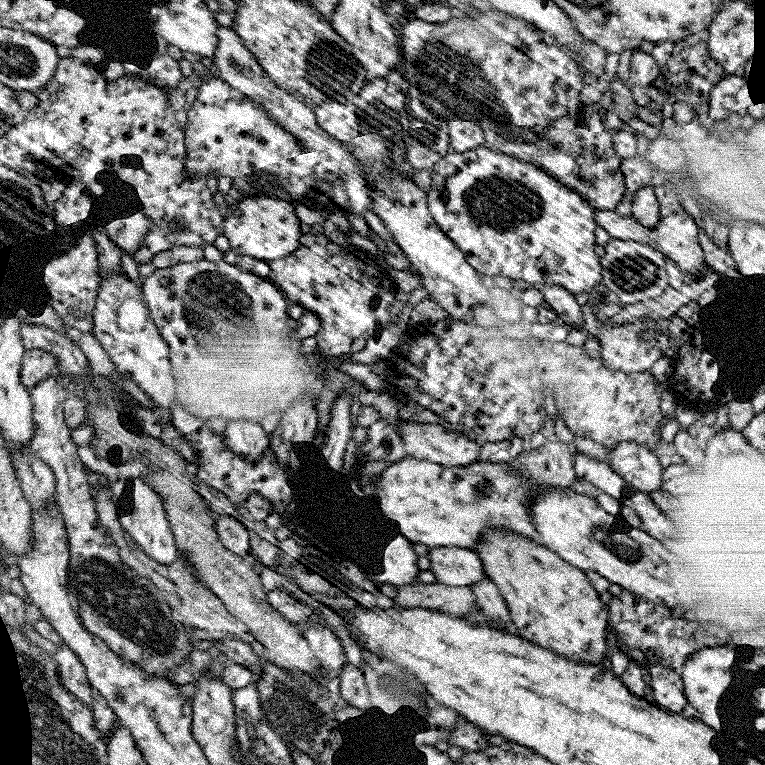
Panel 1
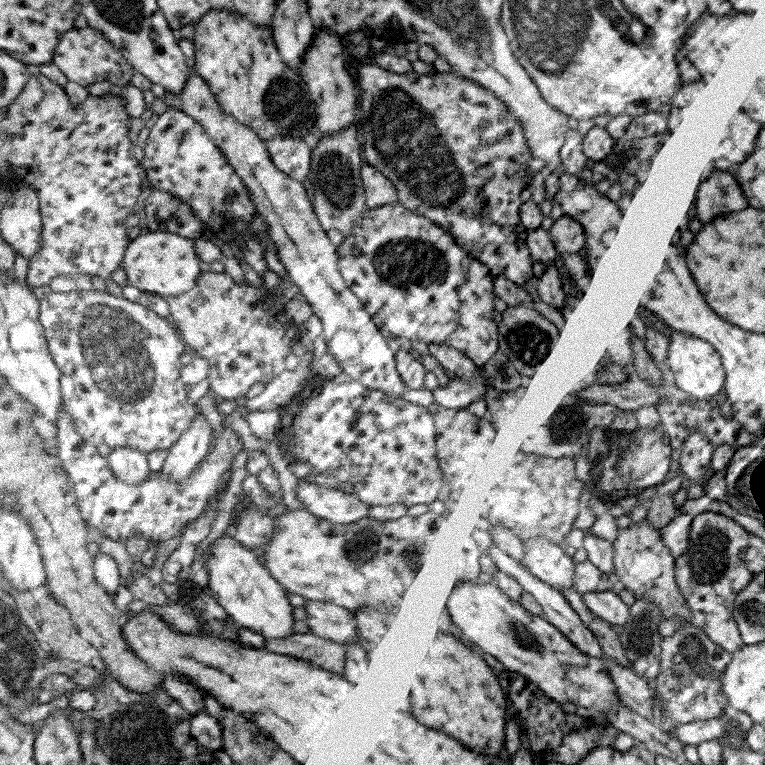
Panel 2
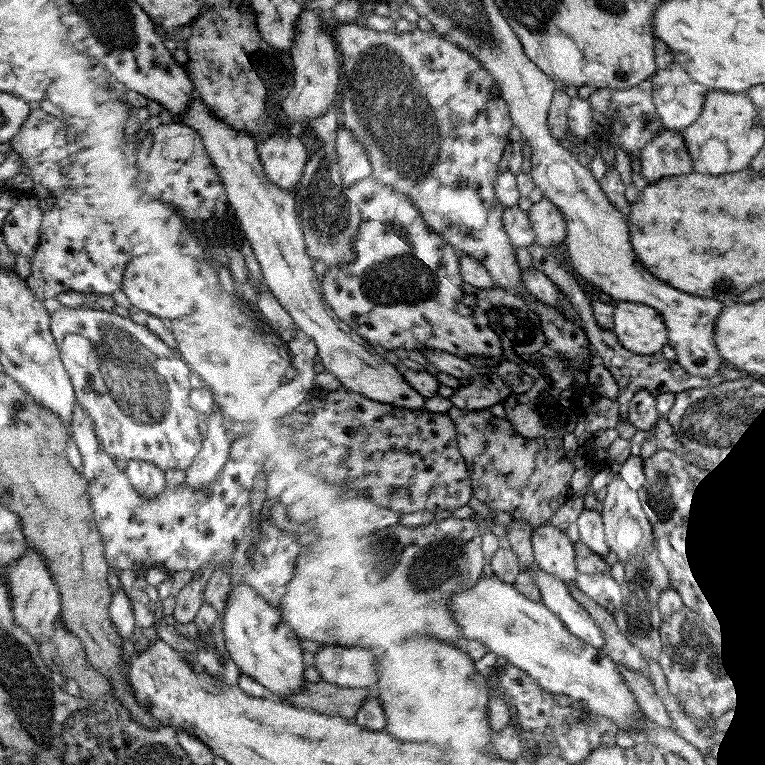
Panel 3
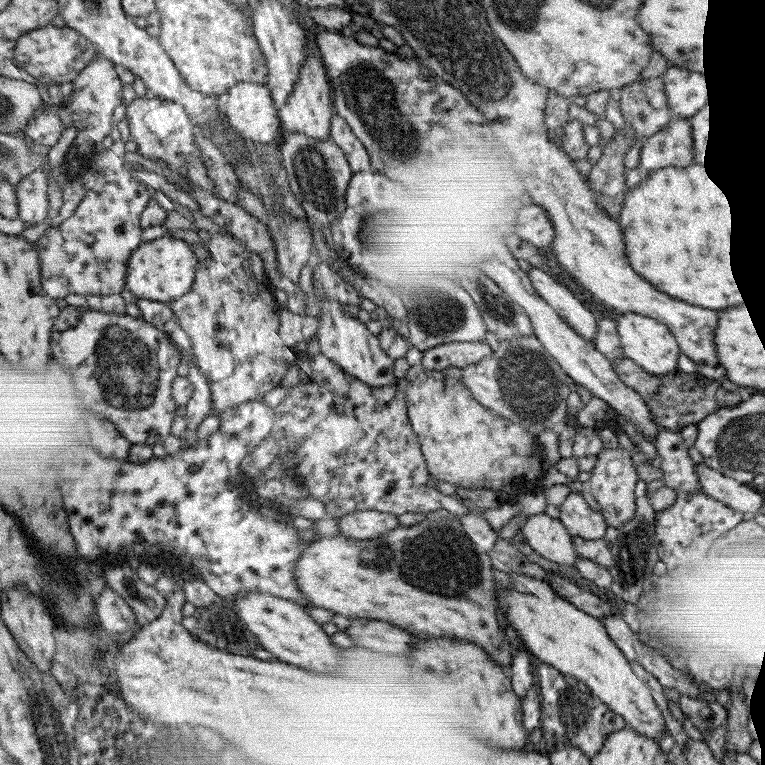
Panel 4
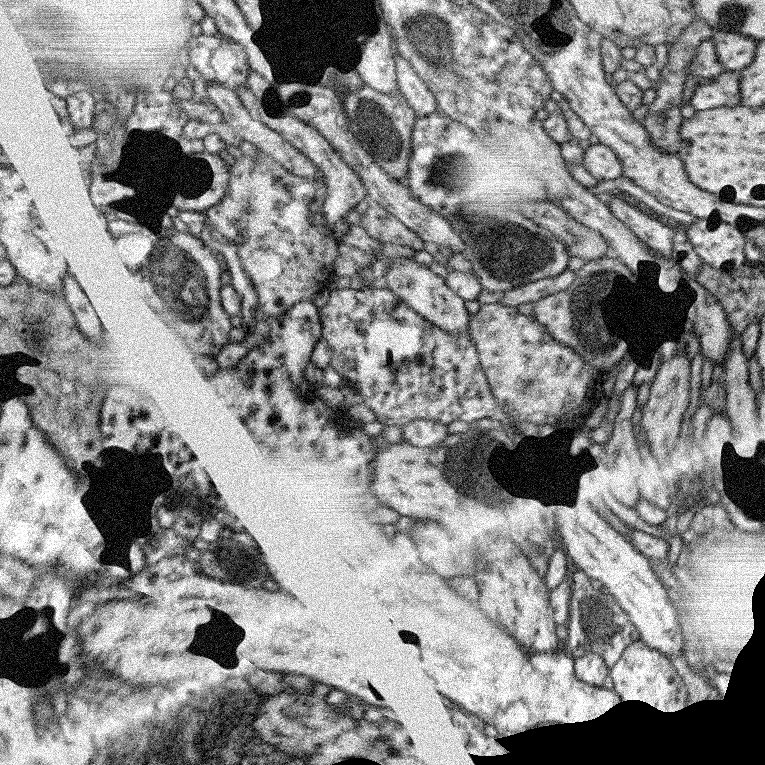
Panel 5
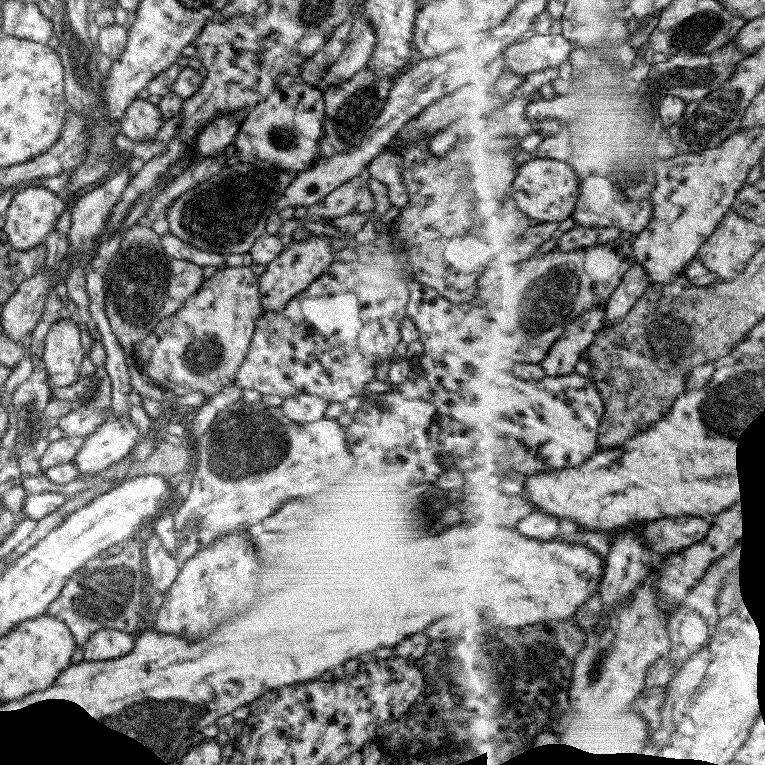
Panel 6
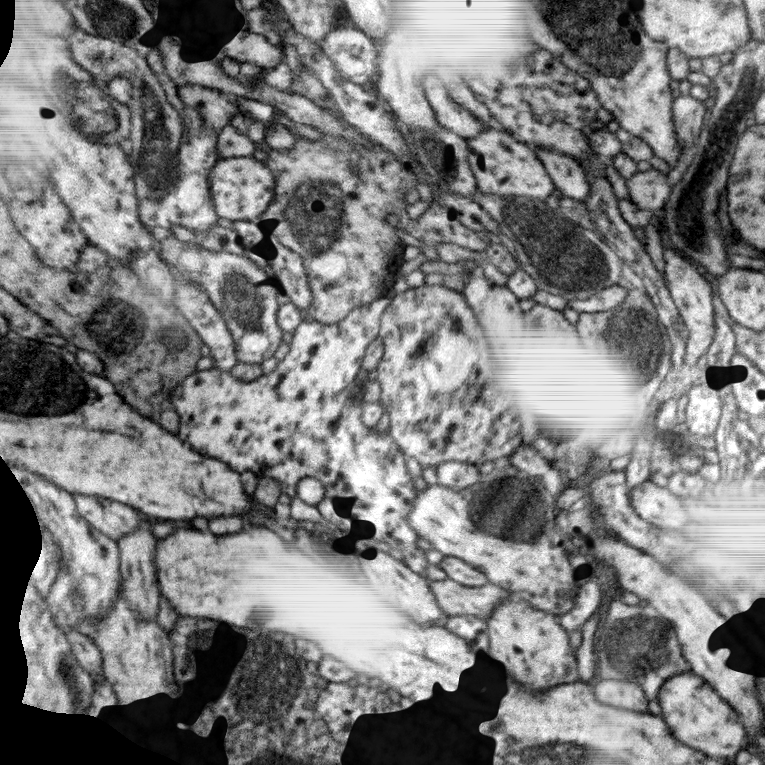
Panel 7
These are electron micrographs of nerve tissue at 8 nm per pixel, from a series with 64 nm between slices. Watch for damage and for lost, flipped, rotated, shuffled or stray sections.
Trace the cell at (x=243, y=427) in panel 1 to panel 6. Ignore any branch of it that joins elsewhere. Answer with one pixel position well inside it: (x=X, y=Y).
(x=559, y=360)

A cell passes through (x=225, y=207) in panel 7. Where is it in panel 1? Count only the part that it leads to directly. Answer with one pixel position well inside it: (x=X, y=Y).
(x=265, y=227)

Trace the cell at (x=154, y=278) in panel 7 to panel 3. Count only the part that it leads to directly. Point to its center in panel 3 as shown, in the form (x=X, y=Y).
(x=180, y=529)

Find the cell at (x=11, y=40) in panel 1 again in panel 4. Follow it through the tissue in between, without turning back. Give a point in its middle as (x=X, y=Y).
(x=3, y=105)

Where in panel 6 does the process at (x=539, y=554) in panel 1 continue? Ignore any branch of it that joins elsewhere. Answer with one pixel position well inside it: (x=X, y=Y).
(x=220, y=581)

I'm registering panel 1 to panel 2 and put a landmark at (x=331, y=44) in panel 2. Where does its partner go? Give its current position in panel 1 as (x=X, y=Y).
(x=368, y=1)

